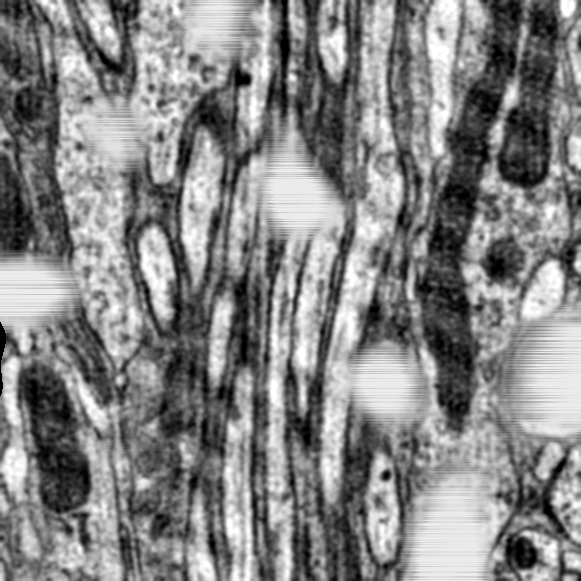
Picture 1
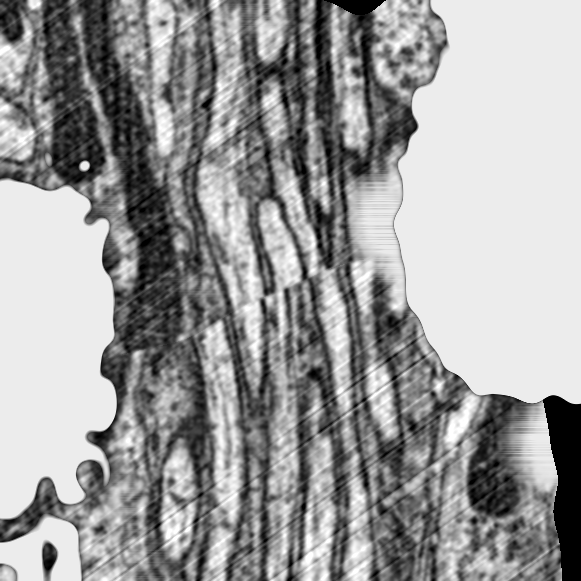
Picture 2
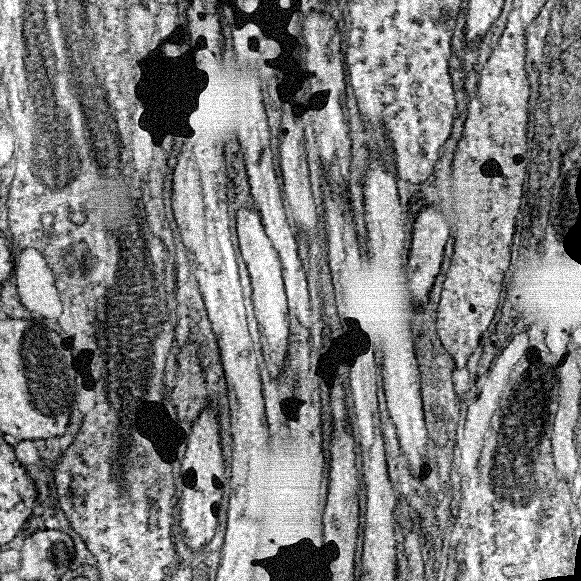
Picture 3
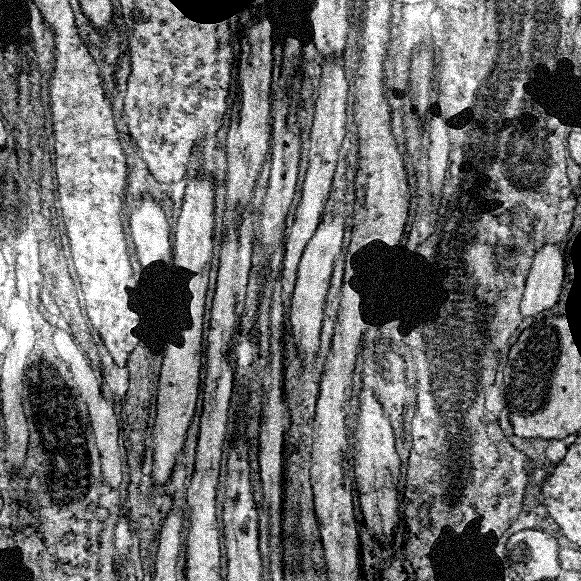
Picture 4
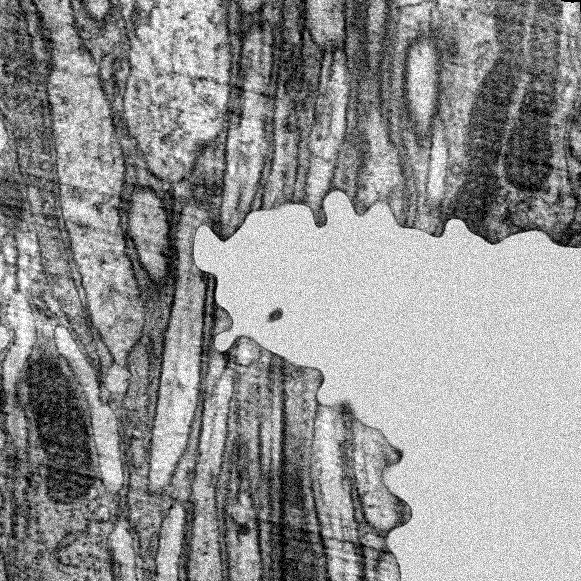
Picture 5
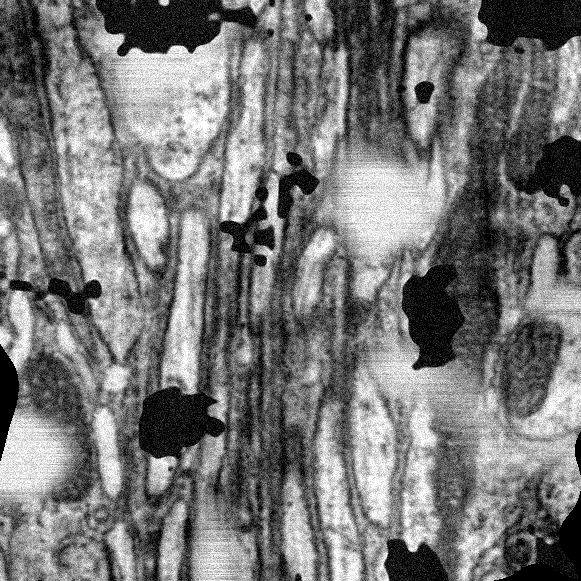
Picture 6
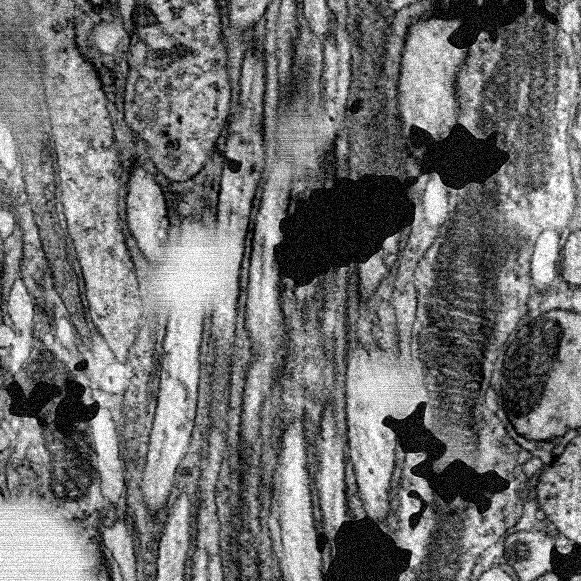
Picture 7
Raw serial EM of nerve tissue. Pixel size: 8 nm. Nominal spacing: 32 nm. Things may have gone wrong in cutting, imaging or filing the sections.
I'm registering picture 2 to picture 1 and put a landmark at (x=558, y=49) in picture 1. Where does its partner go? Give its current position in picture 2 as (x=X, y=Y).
(x=44, y=43)

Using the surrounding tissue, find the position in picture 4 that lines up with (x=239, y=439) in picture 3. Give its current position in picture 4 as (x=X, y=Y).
(x=341, y=439)

